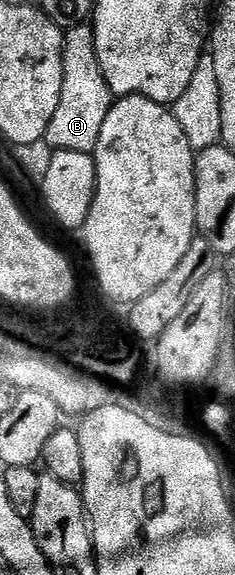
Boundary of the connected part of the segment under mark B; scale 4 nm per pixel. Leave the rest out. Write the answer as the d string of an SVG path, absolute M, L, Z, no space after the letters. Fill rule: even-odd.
M89 23L77 24L65 33L62 65L64 82L60 90L60 106L56 106L52 122L48 122L45 143L50 143L49 147L54 150L93 153L96 142L100 142L104 118L108 118L108 110L114 105L116 97L108 82L104 82L104 70L100 70L100 58L96 54L94 30Z

